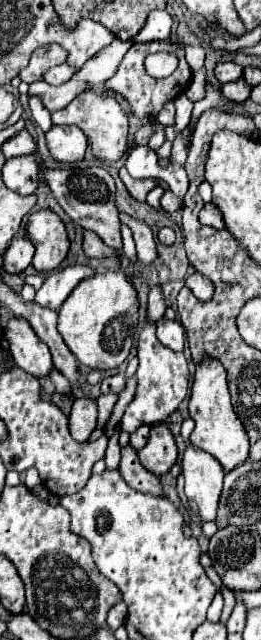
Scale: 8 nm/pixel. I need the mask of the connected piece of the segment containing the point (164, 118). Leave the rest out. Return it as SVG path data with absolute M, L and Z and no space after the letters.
M165 102L161 108L161 114L157 114L157 120L163 126L173 126L175 124L175 104L173 102Z

